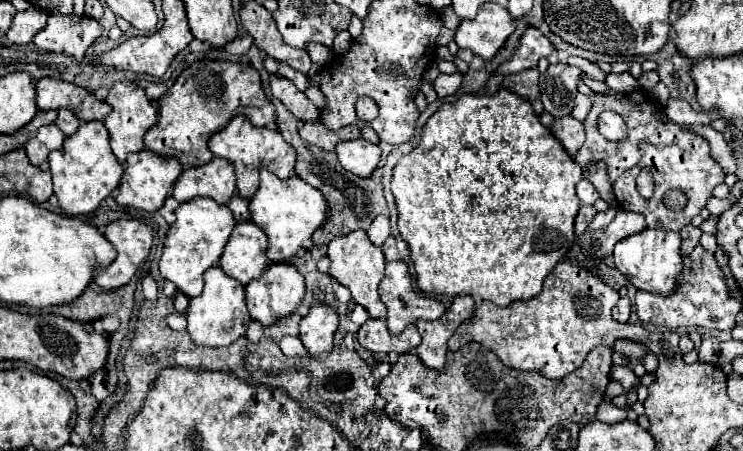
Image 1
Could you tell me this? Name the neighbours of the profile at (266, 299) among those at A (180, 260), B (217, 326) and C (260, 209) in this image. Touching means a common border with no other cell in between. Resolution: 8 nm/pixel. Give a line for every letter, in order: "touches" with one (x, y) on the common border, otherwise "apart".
A: apart
B: touches (246, 303)
C: touches (280, 261)

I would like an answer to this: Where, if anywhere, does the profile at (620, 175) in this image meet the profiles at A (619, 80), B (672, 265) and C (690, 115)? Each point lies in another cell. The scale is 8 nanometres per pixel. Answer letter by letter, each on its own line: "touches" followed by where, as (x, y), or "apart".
A: touches (631, 91)
B: touches (662, 229)
C: touches (675, 120)

